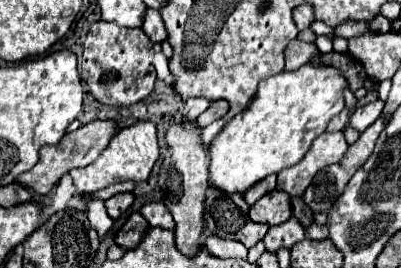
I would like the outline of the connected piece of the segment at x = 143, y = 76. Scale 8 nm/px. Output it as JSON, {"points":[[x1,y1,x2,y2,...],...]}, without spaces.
{"points":[[96,21,86,37,82,55,82,79,88,91,102,103,112,107,126,107,146,99,152,93,156,71,154,71,154,49,152,41,142,29,126,29,116,23]]}

